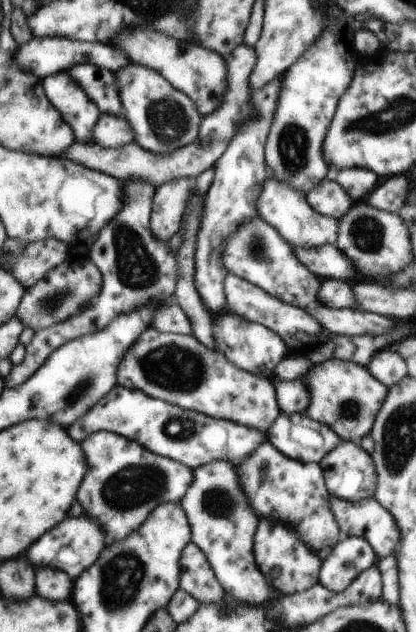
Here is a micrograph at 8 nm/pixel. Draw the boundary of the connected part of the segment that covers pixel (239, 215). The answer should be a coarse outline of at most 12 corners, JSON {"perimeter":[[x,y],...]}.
{"perimeter":[[280,80],[250,88],[258,116],[214,164],[196,236],[195,287],[228,312],[226,240],[252,218],[269,175],[264,142]]}

